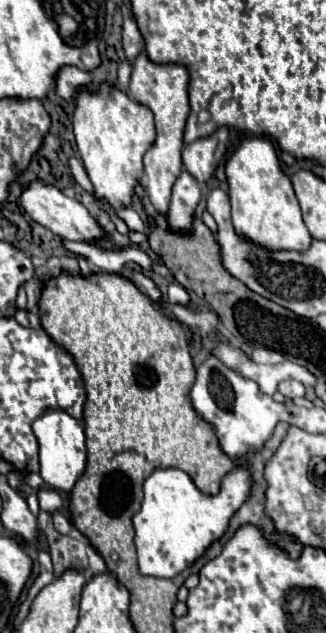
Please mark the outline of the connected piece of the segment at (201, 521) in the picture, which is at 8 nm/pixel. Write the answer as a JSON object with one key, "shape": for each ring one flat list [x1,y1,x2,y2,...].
{"shape":[[243,463,233,467,221,481,221,489,219,493,213,495,205,495,201,493,191,477,187,473,183,473,181,469,157,469,151,473,151,477,145,481,145,499,141,505,141,511,133,517,133,525,135,525,135,547,137,547,137,559,139,559,139,569,143,575,153,575,153,577,175,577,177,573,181,573,183,569,187,569,197,557,201,557,205,553,205,549,219,539,225,531,227,531,227,523,231,519,231,515,249,499,251,489,253,489,253,477,249,467,245,467]]}

